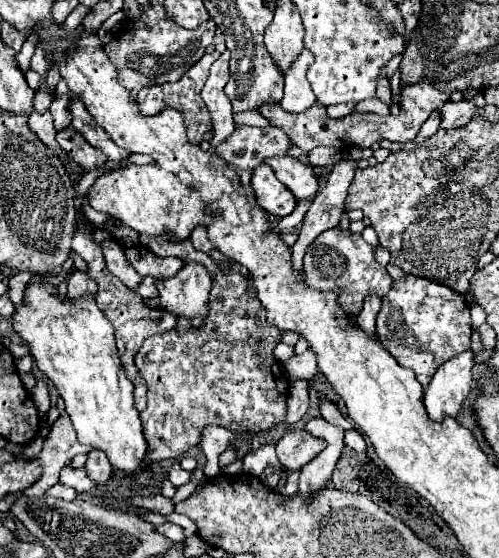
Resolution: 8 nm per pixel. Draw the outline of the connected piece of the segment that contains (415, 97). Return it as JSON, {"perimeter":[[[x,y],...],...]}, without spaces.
{"perimeter":[[[423,77],[415,85],[401,85],[399,97],[401,97],[399,115],[387,115],[387,117],[381,117],[381,115],[375,115],[375,113],[351,113],[351,115],[341,117],[341,119],[331,119],[321,103],[315,103],[313,107],[309,107],[303,113],[287,113],[279,103],[267,103],[267,105],[259,107],[259,113],[271,125],[283,129],[289,135],[289,139],[297,147],[301,147],[303,151],[311,151],[313,147],[319,147],[319,145],[329,145],[329,147],[335,147],[335,149],[349,151],[351,147],[367,149],[373,143],[383,141],[383,139],[399,141],[399,143],[413,141],[417,137],[421,125],[427,121],[427,117],[435,109],[441,109],[449,101],[449,95],[437,91],[427,77]]]}

